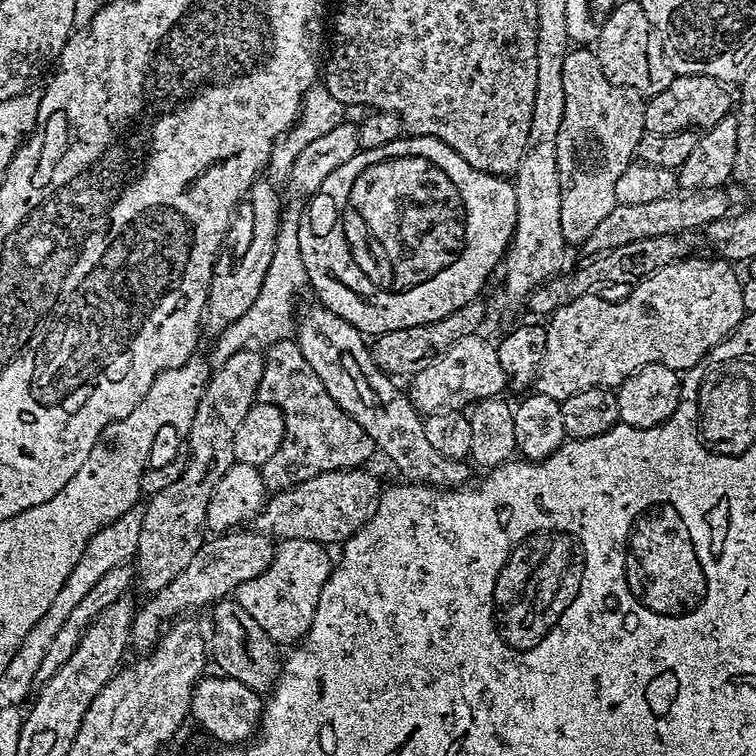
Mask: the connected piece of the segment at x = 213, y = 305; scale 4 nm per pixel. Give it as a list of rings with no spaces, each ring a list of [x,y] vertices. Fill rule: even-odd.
[[[253,183],[250,193],[252,200],[252,237],[248,240],[248,249],[240,256],[233,272],[225,276],[217,275],[212,281],[212,288],[208,292],[208,307],[204,313],[203,327],[212,331],[212,334],[223,332],[224,328],[230,326],[250,306],[254,306],[254,298],[262,290],[262,282],[266,278],[266,270],[270,270],[270,258],[274,258],[274,242],[280,229],[280,217],[282,207],[276,201],[276,192],[268,184]]]

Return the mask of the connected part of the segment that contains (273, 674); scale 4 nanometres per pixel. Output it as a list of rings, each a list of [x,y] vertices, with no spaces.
[[[225,598],[213,605],[210,656],[223,675],[236,679],[261,694],[269,693],[283,672],[283,655],[277,642],[266,633],[254,617],[234,598]]]

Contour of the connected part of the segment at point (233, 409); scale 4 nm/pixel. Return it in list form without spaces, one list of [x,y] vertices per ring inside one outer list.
[[[255,347],[238,350],[213,371],[206,390],[198,402],[194,422],[186,440],[192,443],[192,457],[187,458],[184,473],[164,490],[154,493],[148,500],[142,518],[142,530],[134,557],[134,572],[138,584],[148,594],[170,586],[174,578],[186,570],[199,548],[206,541],[206,510],[214,494],[214,486],[222,482],[222,474],[237,463],[234,438],[242,420],[257,403],[256,391],[262,382],[265,353]]]

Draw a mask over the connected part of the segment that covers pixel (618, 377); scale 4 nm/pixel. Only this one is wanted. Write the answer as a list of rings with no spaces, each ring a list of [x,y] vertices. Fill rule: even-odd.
[[[685,258],[674,264],[667,264],[653,276],[644,277],[629,291],[633,292],[617,304],[611,304],[610,301],[596,296],[597,294],[589,294],[574,298],[552,313],[546,324],[546,354],[536,375],[535,391],[564,401],[579,391],[591,388],[615,390],[626,377],[647,364],[661,364],[677,370],[695,369],[707,352],[714,350],[714,346],[723,344],[732,331],[739,328],[741,320],[745,319],[746,307],[744,308],[744,288],[732,269],[735,267],[729,261],[723,258],[692,259]],[[592,316],[600,316],[600,320],[616,320],[616,324],[620,324],[620,320],[628,320],[628,316],[632,316],[632,320],[636,320],[636,316],[644,316],[644,320],[652,324],[652,336],[644,336],[644,344],[632,344],[632,348],[588,348],[588,320],[592,320]]]

